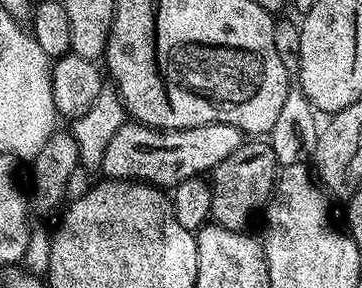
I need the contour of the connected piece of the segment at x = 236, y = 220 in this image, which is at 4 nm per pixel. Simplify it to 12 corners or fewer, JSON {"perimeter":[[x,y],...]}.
{"perimeter":[[247,139],[213,170],[211,217],[228,230],[269,205],[280,165]]}

